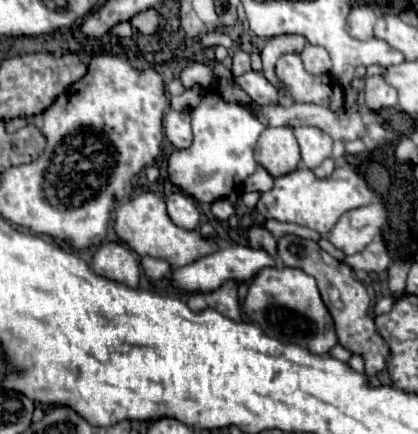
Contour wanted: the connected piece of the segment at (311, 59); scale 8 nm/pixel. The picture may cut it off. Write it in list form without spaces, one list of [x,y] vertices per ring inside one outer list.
[[[306,44],[306,48],[302,50],[300,54],[302,58],[302,64],[306,68],[306,72],[314,74],[314,76],[320,76],[320,74],[328,74],[332,64],[330,64],[330,54],[320,48],[320,46],[312,46],[312,44]]]

